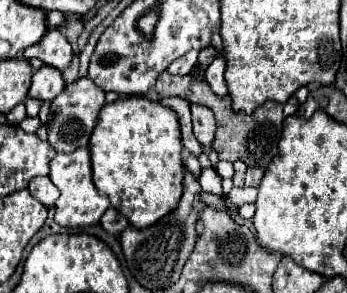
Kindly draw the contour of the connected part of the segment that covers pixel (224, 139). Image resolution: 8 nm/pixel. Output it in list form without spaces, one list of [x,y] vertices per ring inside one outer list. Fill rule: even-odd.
[[[196,66],[192,70],[192,74],[198,74],[198,82],[196,84],[190,84],[190,76],[172,76],[168,70],[164,70],[158,76],[158,80],[156,80],[156,92],[158,92],[160,100],[166,98],[166,96],[186,96],[194,104],[202,104],[202,106],[210,108],[214,112],[216,124],[218,124],[212,148],[218,152],[220,160],[236,162],[240,158],[248,166],[260,166],[264,170],[278,156],[278,142],[280,142],[280,136],[282,136],[284,118],[294,116],[298,112],[300,104],[298,104],[296,96],[288,98],[284,104],[280,104],[280,102],[264,102],[250,116],[250,114],[244,114],[244,112],[234,112],[230,96],[216,96],[210,90],[210,86],[206,84],[204,72],[202,72],[200,66]]]

